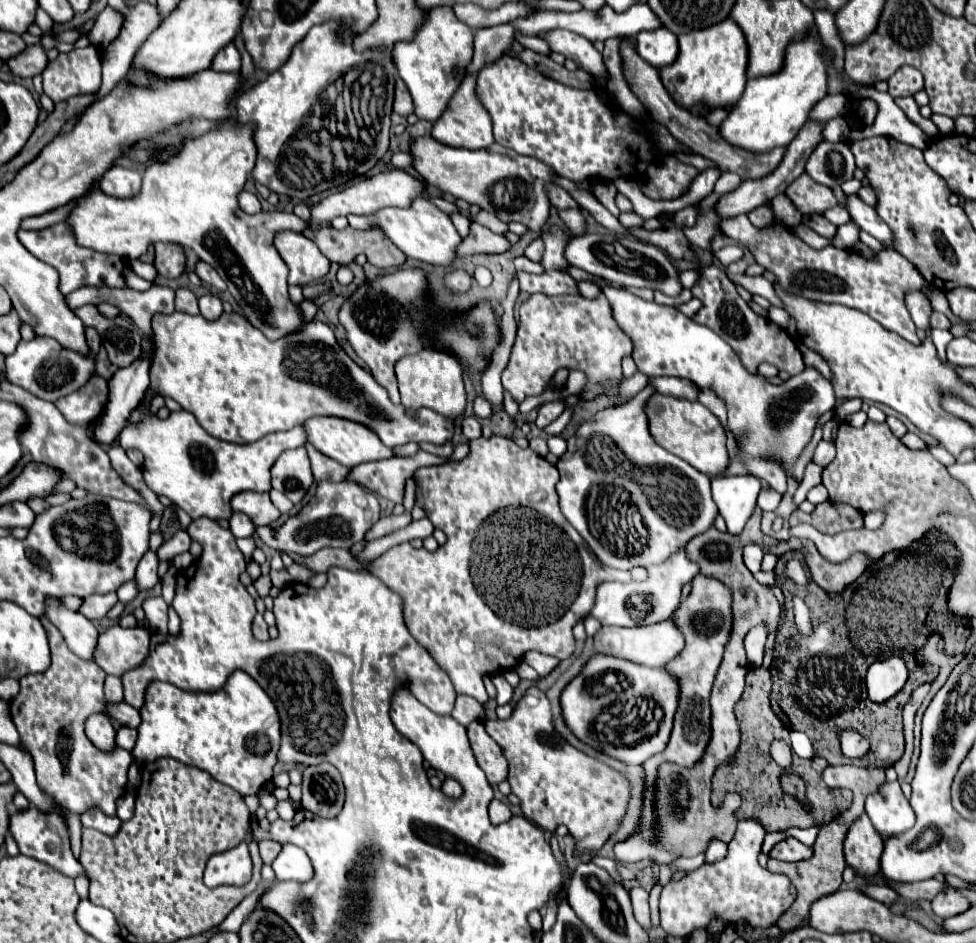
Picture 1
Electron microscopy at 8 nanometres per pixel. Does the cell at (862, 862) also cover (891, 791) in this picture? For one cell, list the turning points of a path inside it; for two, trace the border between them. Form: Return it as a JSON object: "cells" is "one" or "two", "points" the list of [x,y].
{"cells":"two","points":[[865,812],[868,814],[876,831],[885,838]]}

